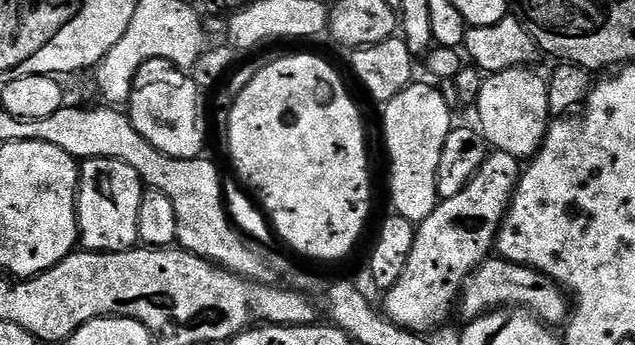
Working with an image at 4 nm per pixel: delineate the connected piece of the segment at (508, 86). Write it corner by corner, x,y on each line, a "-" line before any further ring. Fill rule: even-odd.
525,66
488,75
482,81
475,107
476,125
493,150
502,150
519,160
529,160
541,149
551,125
548,88
544,77
540,78
533,68

